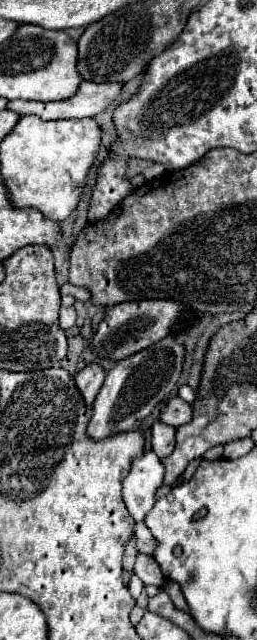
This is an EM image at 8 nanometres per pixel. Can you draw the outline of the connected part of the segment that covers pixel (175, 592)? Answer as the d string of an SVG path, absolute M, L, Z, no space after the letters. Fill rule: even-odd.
M172 581L166 582L165 585L166 591L168 592L174 606L177 607L178 609L188 612L189 608L182 594L180 585Z

